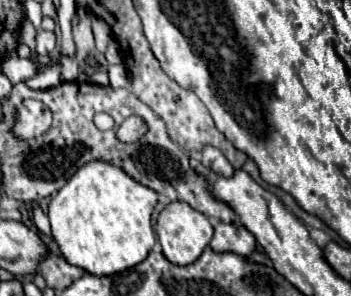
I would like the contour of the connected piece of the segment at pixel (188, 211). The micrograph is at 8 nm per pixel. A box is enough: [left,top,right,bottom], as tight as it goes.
[156,201,214,265]

